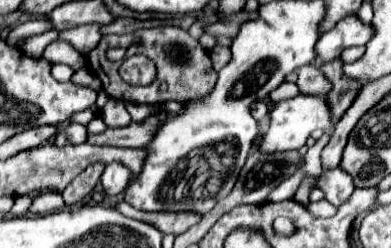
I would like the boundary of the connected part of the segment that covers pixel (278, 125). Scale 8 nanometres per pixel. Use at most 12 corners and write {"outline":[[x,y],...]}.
{"outline":[[325,97],[273,105],[259,151],[301,149],[331,125]]}

